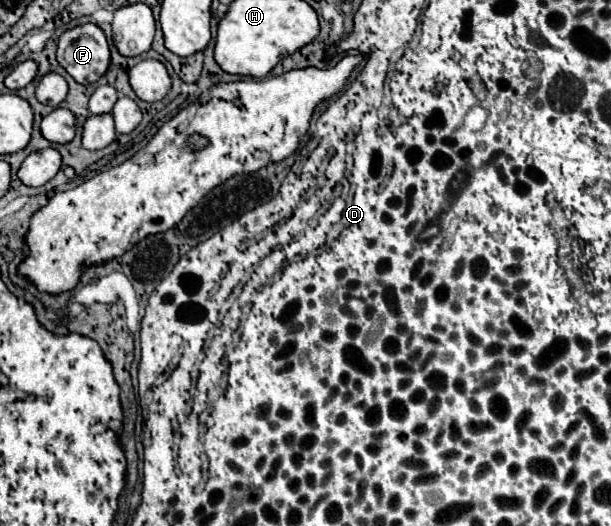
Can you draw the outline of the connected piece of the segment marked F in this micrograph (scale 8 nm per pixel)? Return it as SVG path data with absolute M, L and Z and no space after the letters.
M91 22L69 28L59 40L57 60L79 84L97 82L111 62L105 32Z

